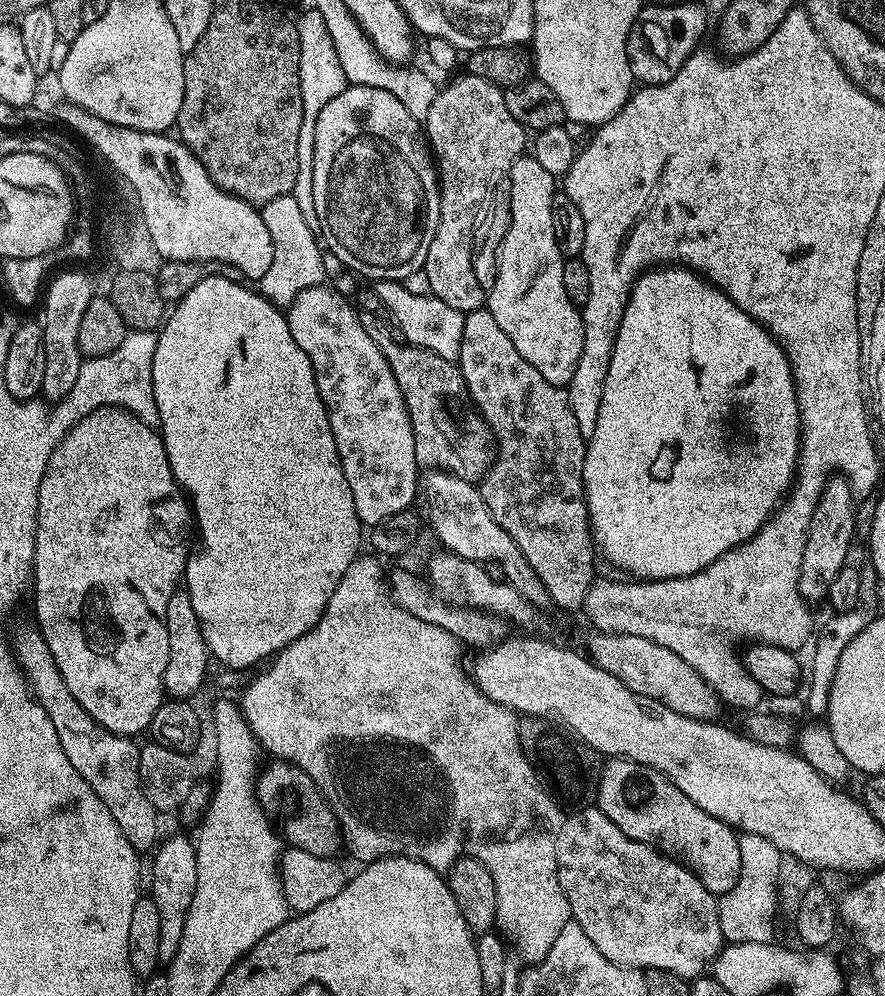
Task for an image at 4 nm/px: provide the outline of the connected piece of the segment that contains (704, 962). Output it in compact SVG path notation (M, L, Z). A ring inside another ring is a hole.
M599 807L582 808L571 815L556 835L556 877L572 911L571 919L586 930L586 938L610 962L627 968L670 970L685 978L705 975L726 943L718 922L717 897L679 860L622 834Z

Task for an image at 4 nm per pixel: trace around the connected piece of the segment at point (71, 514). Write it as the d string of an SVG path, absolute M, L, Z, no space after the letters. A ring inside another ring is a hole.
M96 408L83 416L58 442L58 446L50 454L38 490L36 549L32 555L34 563L30 568L31 579L34 582L36 579L35 623L54 658L54 666L58 666L58 674L62 674L62 682L70 686L70 694L78 698L78 702L90 714L90 718L94 718L94 722L119 736L136 738L139 737L139 732L147 733L154 714L166 699L164 675L166 661L170 659L170 638L166 634L166 606L170 606L170 598L177 592L181 583L184 568L188 565L188 547L191 546L192 540L194 544L192 505L184 489L177 484L176 475L170 470L164 438L159 431L154 430L153 425L142 423L126 408Z

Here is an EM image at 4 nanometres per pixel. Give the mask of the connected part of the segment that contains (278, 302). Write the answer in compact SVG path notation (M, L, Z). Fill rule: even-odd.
M291 194L274 198L274 202L266 202L259 209L259 214L274 242L274 262L270 262L270 270L266 270L264 277L258 281L258 291L276 308L287 310L302 290L318 288L325 283L325 253L313 225L306 222L302 209Z

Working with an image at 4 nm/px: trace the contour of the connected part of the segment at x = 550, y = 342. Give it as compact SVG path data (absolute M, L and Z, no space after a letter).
M525 154L512 161L512 169L506 177L506 185L508 184L508 220L512 225L504 232L504 241L500 244L500 261L496 264L496 281L493 282L492 288L486 292L486 307L490 314L494 314L494 322L498 322L498 326L502 326L502 331L508 335L510 342L514 342L518 354L522 354L522 358L526 358L526 362L530 362L530 366L534 366L534 370L538 370L538 374L542 374L542 378L546 378L546 382L566 386L570 382L570 378L574 374L574 366L578 366L578 358L582 355L582 338L584 337L584 317L581 309L566 294L566 286L562 286L562 270L564 269L565 257L561 256L558 250L558 242L554 242L554 214L552 213L552 203L558 191L557 177L550 174L550 170L546 170L546 166L542 166L542 162L538 162L531 156Z

